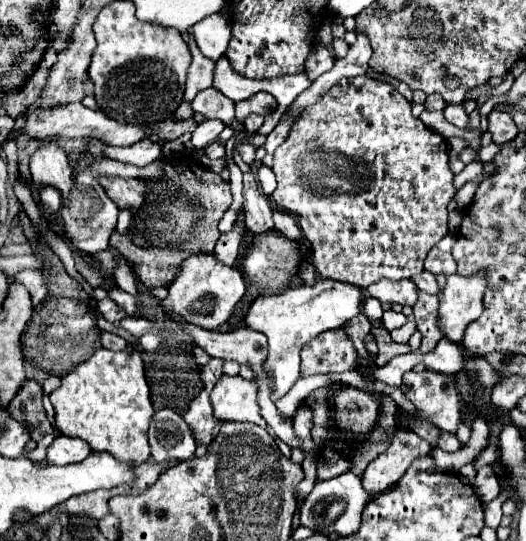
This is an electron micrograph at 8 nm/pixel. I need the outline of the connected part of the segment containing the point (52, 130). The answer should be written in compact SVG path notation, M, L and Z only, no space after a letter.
M70 103L64 107L54 107L48 111L38 111L26 117L26 135L30 137L94 137L108 145L118 147L130 147L146 139L146 127L138 125L124 125L110 117L106 117L102 111L92 111L84 107L82 103Z

